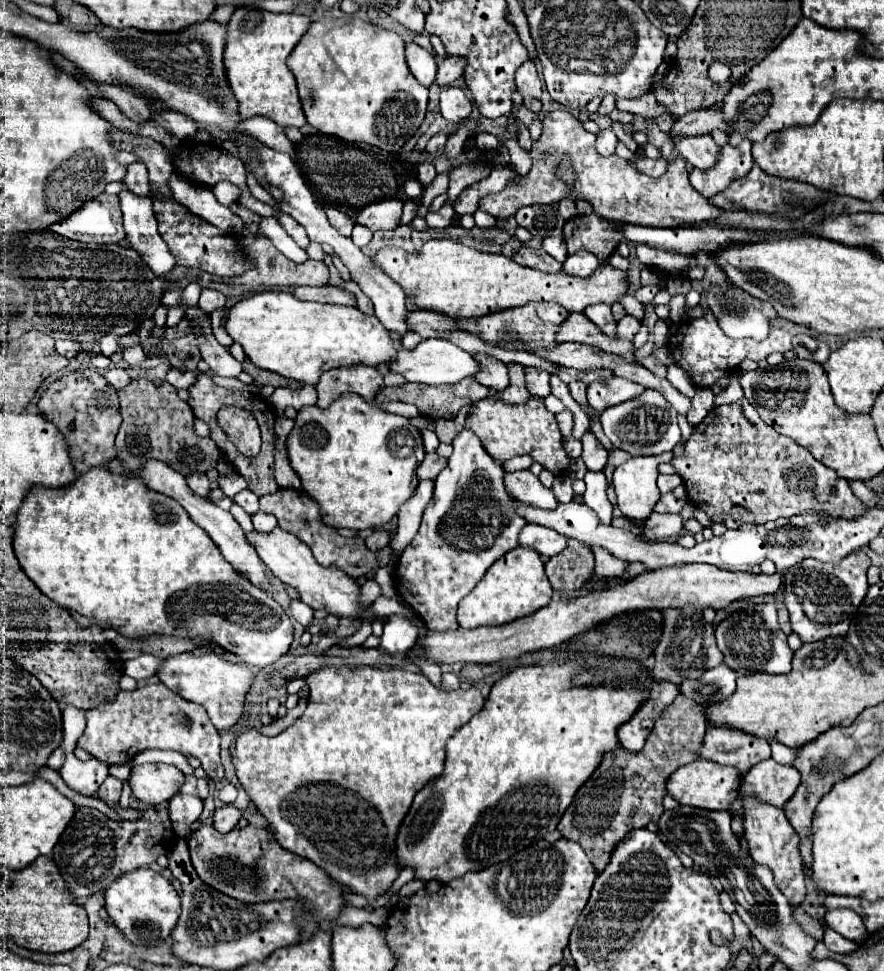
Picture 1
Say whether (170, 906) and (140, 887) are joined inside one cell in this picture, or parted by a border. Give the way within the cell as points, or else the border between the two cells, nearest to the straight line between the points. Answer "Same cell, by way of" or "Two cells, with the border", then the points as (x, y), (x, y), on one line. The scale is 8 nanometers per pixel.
Same cell, by way of (155, 896)

